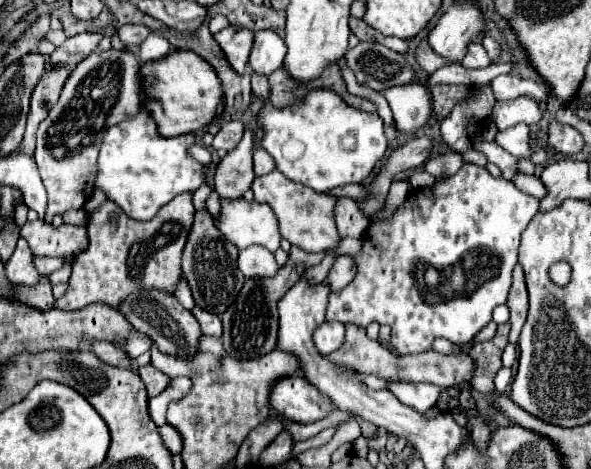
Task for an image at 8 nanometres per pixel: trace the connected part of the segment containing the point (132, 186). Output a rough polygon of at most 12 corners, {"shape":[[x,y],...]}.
{"shape":[[143,108],[105,132],[95,188],[133,220],[197,190],[193,134]]}

